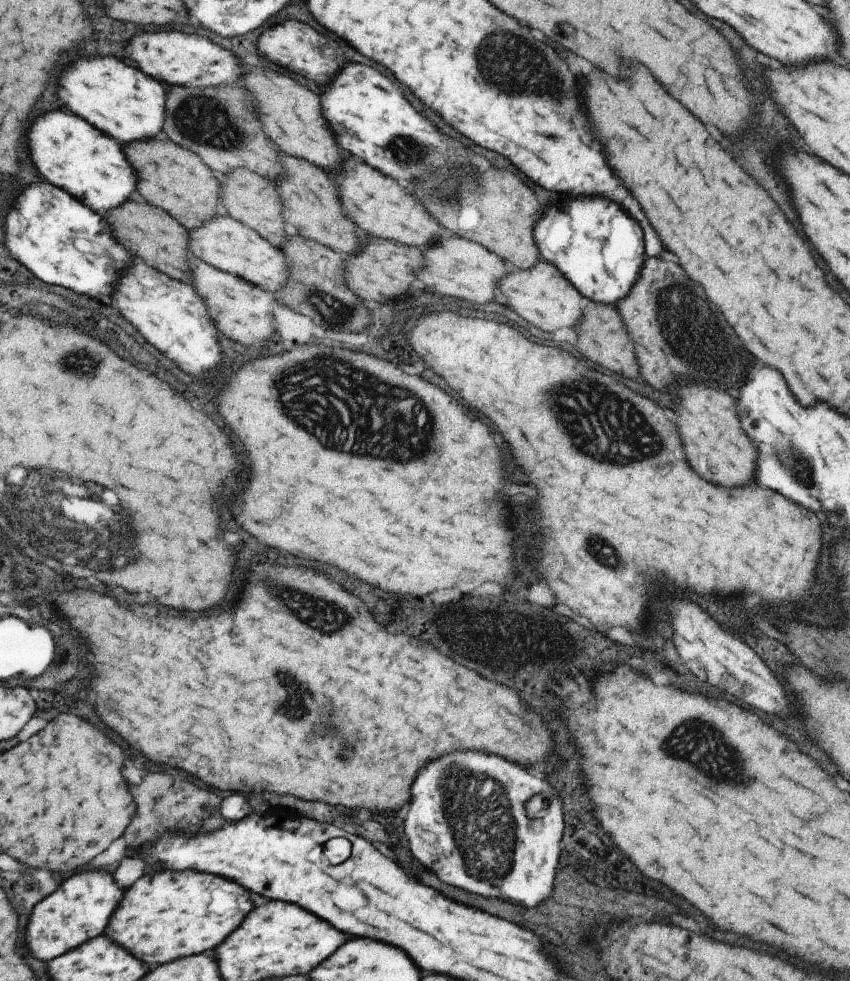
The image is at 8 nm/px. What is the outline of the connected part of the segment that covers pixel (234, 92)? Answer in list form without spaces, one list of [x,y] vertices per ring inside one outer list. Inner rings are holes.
[[[241,83],[219,84],[219,87],[205,87],[201,89],[195,87],[187,88],[185,86],[171,86],[167,87],[165,100],[167,100],[167,104],[165,104],[165,120],[163,120],[161,130],[167,134],[166,138],[199,156],[199,160],[201,160],[201,162],[203,162],[203,164],[205,164],[205,166],[207,166],[207,168],[214,174],[223,175],[233,170],[233,168],[247,168],[268,181],[277,180],[277,178],[283,176],[283,168],[281,168],[281,164],[279,164],[279,150],[273,141],[270,141],[269,138],[263,136],[263,132],[261,132],[261,124],[259,124],[257,116],[253,114],[253,110],[249,110],[249,108],[251,108],[251,96],[249,96],[249,92],[245,90],[245,87],[243,87]]]

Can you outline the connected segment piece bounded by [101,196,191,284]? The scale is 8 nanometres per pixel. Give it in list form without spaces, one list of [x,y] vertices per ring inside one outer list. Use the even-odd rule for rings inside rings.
[[[132,196],[117,208],[111,208],[101,215],[109,226],[115,242],[123,246],[125,252],[129,252],[132,257],[143,258],[143,262],[147,256],[147,266],[159,270],[173,280],[189,284],[191,270],[187,266],[187,258],[190,256],[187,250],[189,244],[187,231],[167,212],[141,198]]]

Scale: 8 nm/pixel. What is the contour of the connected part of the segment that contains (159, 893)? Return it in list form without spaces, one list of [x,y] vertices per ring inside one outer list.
[[[195,870],[157,872],[141,876],[125,890],[105,934],[111,936],[115,944],[139,956],[143,964],[163,964],[213,950],[215,944],[221,944],[225,936],[241,924],[241,916],[249,910],[249,892],[231,880]]]

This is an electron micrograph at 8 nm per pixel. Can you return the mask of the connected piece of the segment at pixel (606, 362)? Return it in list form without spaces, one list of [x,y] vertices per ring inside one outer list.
[[[590,299],[585,300],[581,320],[577,326],[573,326],[573,330],[581,356],[585,356],[593,364],[597,364],[597,366],[601,366],[613,374],[619,374],[623,378],[629,378],[629,380],[637,378],[639,370],[637,370],[635,354],[633,354],[633,344],[627,338],[627,332],[625,332],[625,327],[615,305],[599,304],[599,302],[593,302]]]

